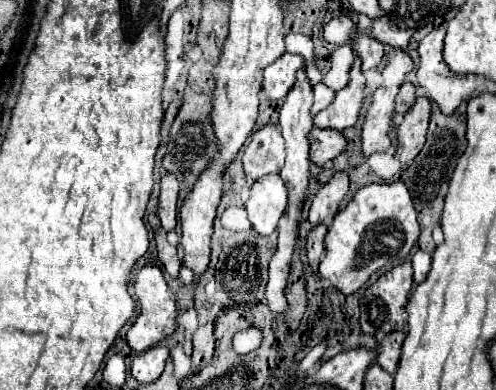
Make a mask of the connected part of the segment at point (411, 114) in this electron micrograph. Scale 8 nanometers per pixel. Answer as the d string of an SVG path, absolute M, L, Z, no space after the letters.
M417 98L415 106L403 116L401 124L397 126L395 156L399 158L403 168L407 168L413 162L413 158L421 152L425 144L429 116L431 116L429 98Z

